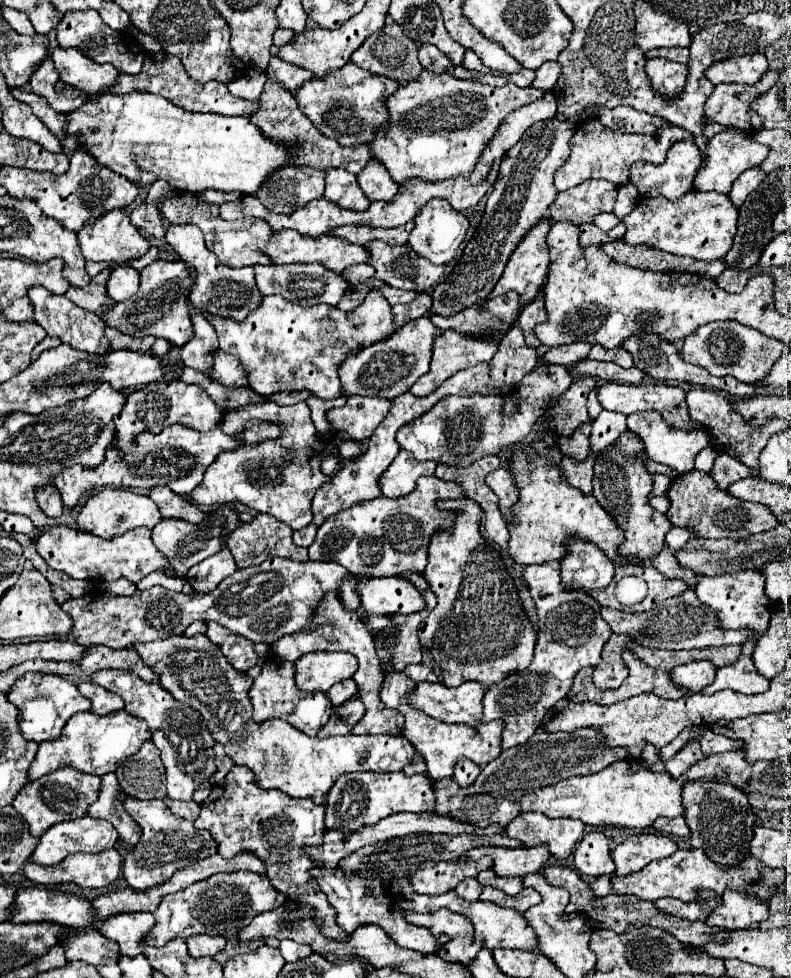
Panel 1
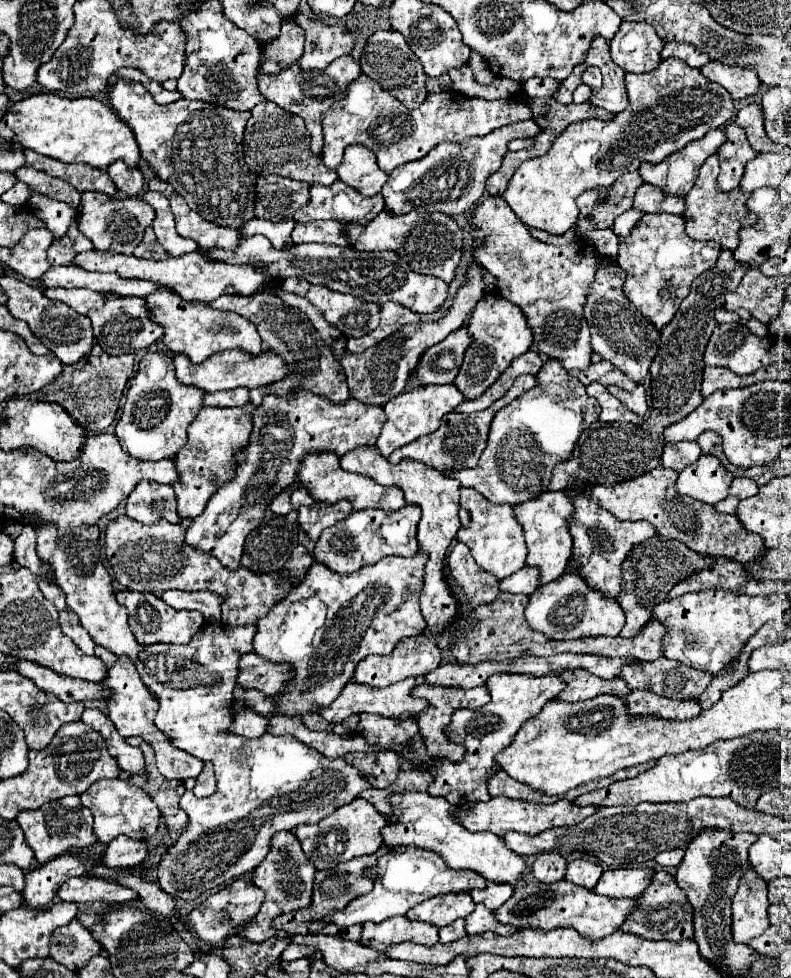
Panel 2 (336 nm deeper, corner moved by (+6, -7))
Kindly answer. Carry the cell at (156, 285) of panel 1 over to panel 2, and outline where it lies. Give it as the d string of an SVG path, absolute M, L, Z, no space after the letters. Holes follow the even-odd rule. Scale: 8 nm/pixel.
M110 297L106 299L102 309L92 309L88 313L94 327L96 343L110 355L124 355L134 353L140 349L148 349L154 341L158 341L164 329L148 319L146 305L140 297Z

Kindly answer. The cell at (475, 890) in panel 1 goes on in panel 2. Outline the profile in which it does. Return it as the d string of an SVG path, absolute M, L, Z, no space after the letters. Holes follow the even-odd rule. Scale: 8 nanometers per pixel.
M464 919L454 921L454 923L450 923L448 927L442 927L442 929L440 929L440 943L452 943L452 941L460 939L462 935L466 935Z

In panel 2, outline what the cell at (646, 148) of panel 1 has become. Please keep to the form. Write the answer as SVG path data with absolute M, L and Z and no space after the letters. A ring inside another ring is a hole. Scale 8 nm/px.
M676 57L664 59L654 71L650 73L626 73L626 91L628 91L628 107L614 115L610 121L598 123L598 149L586 149L586 121L568 125L554 141L546 157L524 161L514 177L510 179L506 191L500 195L516 213L516 217L526 227L544 229L552 235L562 235L570 231L578 221L578 207L576 197L584 193L586 189L594 187L610 187L622 173L636 171L640 161L648 163L660 163L668 155L680 151L690 141L702 139L710 129L718 129L734 115L734 101L730 93L718 85L702 77L698 69L688 67L684 61L678 61Z

